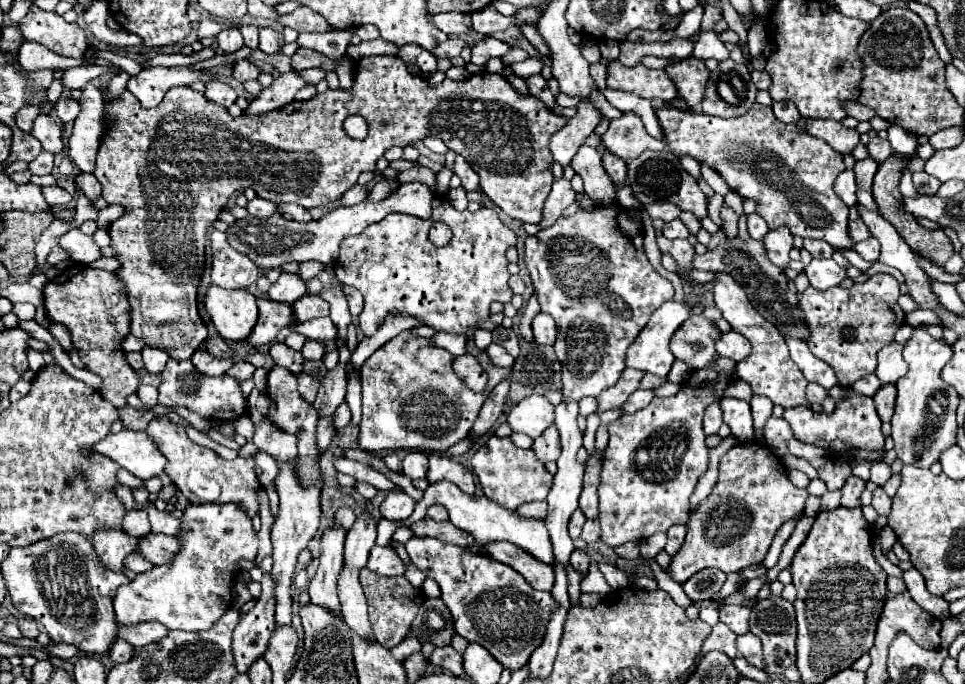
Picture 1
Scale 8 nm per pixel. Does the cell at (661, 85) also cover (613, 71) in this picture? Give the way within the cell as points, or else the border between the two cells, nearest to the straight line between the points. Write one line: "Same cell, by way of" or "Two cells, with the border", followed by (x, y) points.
Same cell, by way of (637, 77)

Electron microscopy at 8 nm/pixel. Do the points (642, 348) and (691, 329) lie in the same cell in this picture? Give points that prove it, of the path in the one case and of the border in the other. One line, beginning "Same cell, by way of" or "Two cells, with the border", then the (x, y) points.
Two cells, with the border (676, 358), (670, 348), (671, 339), (677, 332), (677, 329), (691, 315)

